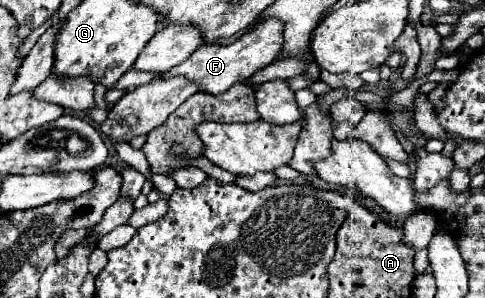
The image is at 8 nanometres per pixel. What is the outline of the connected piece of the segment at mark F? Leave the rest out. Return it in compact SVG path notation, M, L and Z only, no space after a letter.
M278 19L262 21L260 25L256 25L250 33L246 33L244 37L234 41L232 45L204 45L204 47L198 47L186 61L182 61L174 69L166 71L158 79L184 77L192 83L198 83L202 93L222 95L230 85L234 85L236 81L248 81L256 71L260 71L262 67L266 67L268 63L272 63L278 57L278 53L282 49L282 29L284 29L282 21L278 21Z

